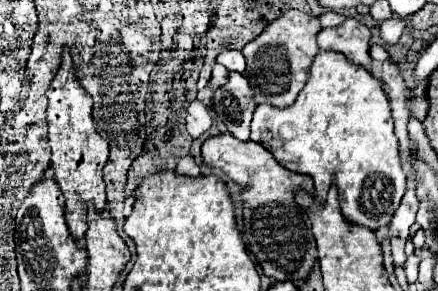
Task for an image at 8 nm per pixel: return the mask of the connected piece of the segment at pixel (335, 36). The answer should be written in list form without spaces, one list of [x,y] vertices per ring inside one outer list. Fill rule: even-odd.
[[[346,18],[338,28],[324,28],[318,36],[322,50],[334,50],[344,54],[352,64],[370,72],[370,30],[356,18]]]

